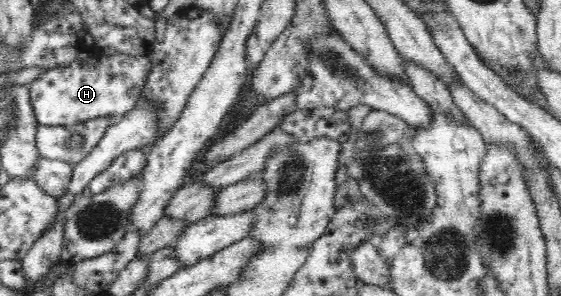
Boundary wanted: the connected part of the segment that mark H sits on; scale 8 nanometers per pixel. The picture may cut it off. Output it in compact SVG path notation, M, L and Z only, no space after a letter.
M94 46L92 55L88 59L72 61L68 65L45 70L32 81L29 94L37 123L48 126L74 127L94 118L109 117L116 114L124 116L141 104L143 87L150 70L151 57L149 57L149 53L138 57L130 57L123 53L120 55L102 55L99 49Z

